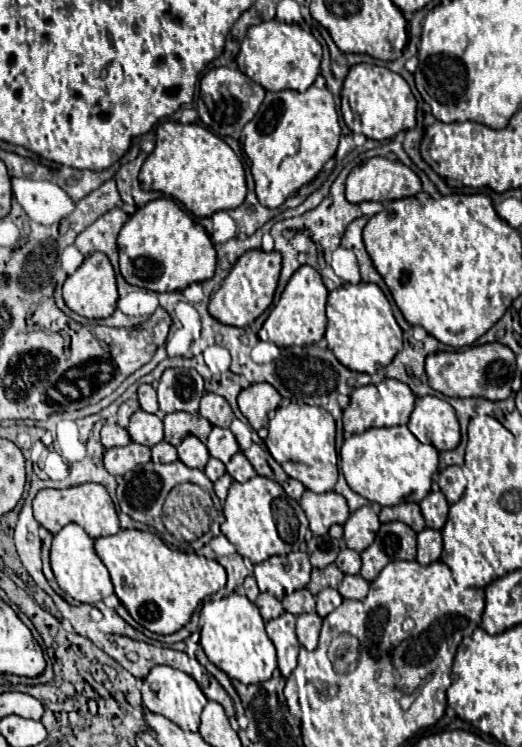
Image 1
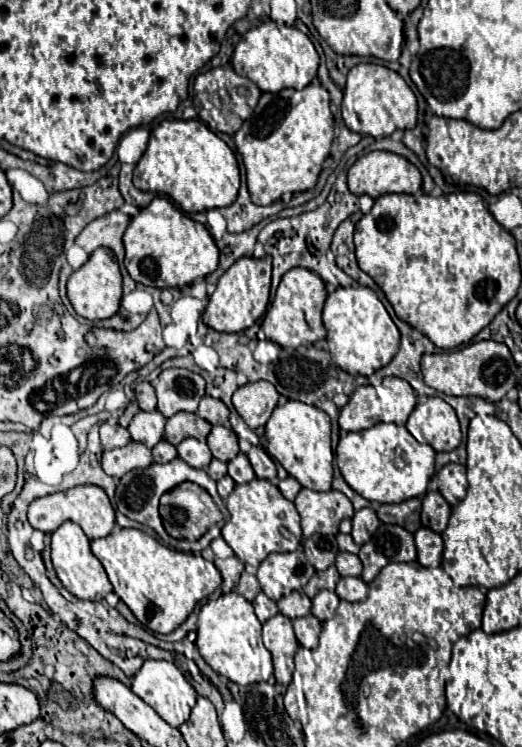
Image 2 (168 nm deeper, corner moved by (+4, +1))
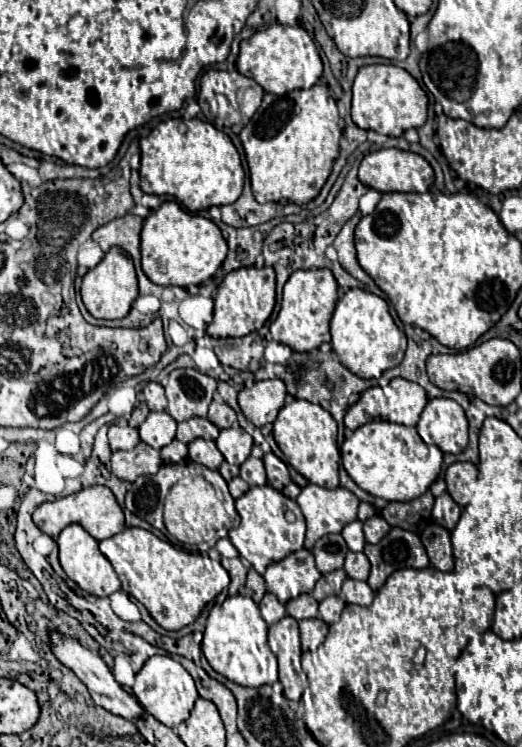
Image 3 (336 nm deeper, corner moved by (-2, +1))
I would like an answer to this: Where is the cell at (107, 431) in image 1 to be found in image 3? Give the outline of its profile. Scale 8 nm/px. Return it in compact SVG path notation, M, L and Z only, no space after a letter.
M112 423L110 429L108 429L108 439L110 439L112 451L134 449L140 443L138 429L134 429L134 427L126 425L126 423Z

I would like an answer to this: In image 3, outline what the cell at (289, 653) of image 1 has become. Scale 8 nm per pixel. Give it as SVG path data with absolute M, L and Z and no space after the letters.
M284 617L278 623L270 625L268 643L272 653L278 659L280 683L284 685L284 695L290 701L298 701L306 689L306 673L300 665L300 637L298 623L292 617Z

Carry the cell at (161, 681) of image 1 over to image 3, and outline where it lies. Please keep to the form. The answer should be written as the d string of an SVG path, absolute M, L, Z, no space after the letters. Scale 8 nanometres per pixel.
M168 655L150 657L150 661L146 661L146 665L136 673L136 683L132 691L138 697L138 701L142 701L144 709L150 715L156 717L160 723L164 723L170 729L176 729L182 721L186 721L186 717L190 715L198 699L198 691L196 691L196 685L190 673Z

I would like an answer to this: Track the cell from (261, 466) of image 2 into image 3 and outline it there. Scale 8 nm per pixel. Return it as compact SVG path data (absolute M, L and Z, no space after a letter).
M266 453L262 457L264 467L266 467L266 475L268 475L268 483L276 489L282 489L284 485L290 483L290 473L284 461L280 461L274 453Z

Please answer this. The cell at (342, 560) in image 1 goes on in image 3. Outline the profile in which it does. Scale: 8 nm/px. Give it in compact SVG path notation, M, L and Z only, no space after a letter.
M348 553L346 563L344 563L344 571L352 579L366 581L368 575L370 575L370 561L368 561L368 557L364 553Z

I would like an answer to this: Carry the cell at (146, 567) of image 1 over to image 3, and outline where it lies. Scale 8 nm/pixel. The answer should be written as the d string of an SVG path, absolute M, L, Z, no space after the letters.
M124 527L118 535L100 541L100 551L116 569L122 589L140 601L152 619L166 631L180 631L194 623L204 605L230 583L226 569L218 561L212 561L202 553L176 549L140 527Z

